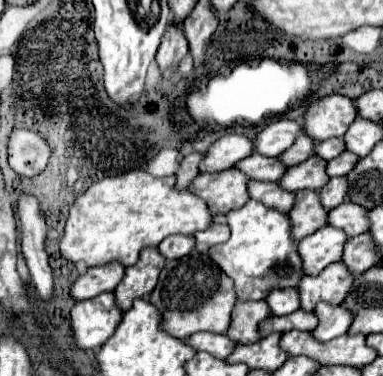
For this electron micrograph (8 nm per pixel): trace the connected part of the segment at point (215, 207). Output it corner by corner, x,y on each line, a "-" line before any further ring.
230,168
224,172
204,172
198,174
190,184
190,192
206,200
214,216
228,214
230,210
242,208
250,200
248,182
250,178
246,178
246,174
238,168

